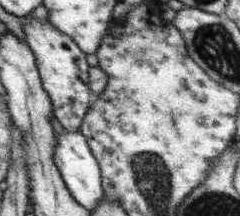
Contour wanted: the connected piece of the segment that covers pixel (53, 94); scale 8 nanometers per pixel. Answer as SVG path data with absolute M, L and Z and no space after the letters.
M28 20L23 29L25 40L34 52L42 86L50 97L53 114L65 130L76 132L80 129L83 116L88 112L92 101L88 79L90 64L86 60L86 53L78 48L70 36L54 28L54 24L49 21Z

